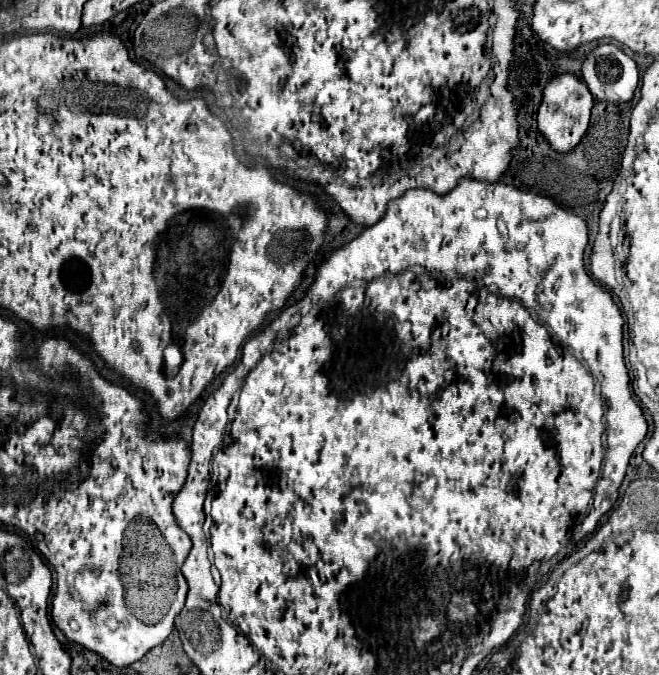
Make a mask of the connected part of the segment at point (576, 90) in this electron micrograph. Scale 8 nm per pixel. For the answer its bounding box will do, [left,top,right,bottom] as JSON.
[537,73,593,153]

